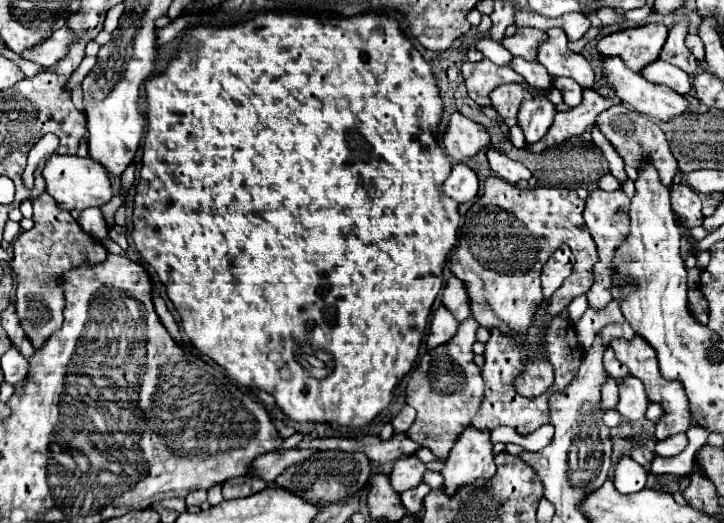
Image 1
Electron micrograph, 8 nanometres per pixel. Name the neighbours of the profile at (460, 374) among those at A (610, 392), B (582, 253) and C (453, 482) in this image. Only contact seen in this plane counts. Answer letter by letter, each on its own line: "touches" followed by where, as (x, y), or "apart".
A: apart
B: touches (475, 320)
C: touches (456, 439)

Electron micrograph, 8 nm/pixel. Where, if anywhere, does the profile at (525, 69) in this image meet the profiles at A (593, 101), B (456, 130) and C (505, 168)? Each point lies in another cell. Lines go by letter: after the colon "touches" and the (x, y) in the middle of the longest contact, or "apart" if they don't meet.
A: apart
B: apart
C: apart

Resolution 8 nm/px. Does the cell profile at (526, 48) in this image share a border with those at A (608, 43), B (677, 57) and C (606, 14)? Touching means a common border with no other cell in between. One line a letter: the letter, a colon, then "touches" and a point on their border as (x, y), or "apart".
A: apart
B: apart
C: apart

